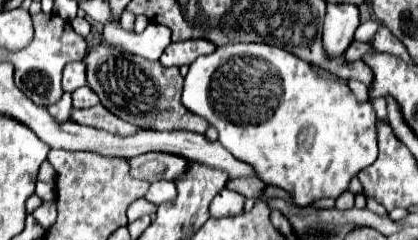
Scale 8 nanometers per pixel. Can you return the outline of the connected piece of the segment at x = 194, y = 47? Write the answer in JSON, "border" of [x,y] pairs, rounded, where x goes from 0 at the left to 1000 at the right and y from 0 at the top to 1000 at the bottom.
{"border":[[[455,163],[455,171],[426,171],[407,179],[397,213],[383,238],[388,279],[435,279],[464,263],[478,229],[507,221],[517,196],[502,171],[488,163]]]}

